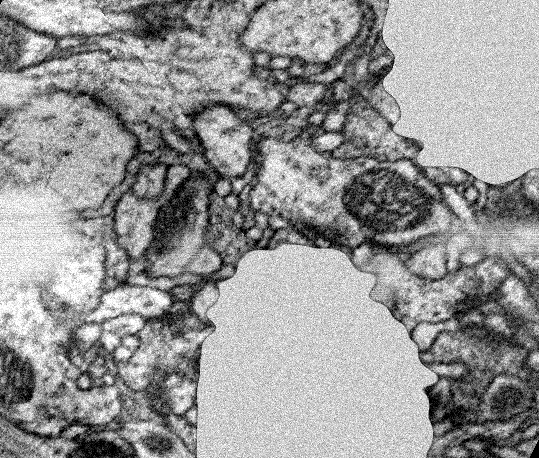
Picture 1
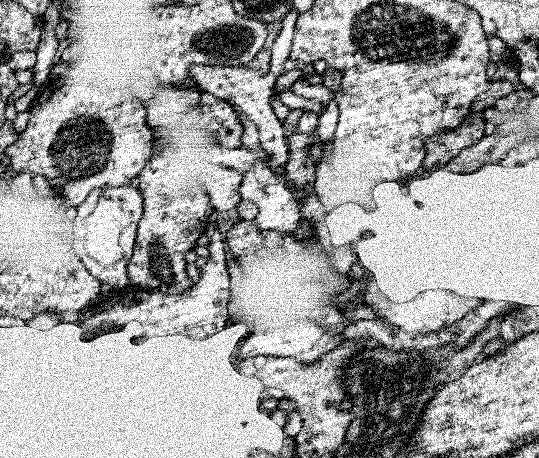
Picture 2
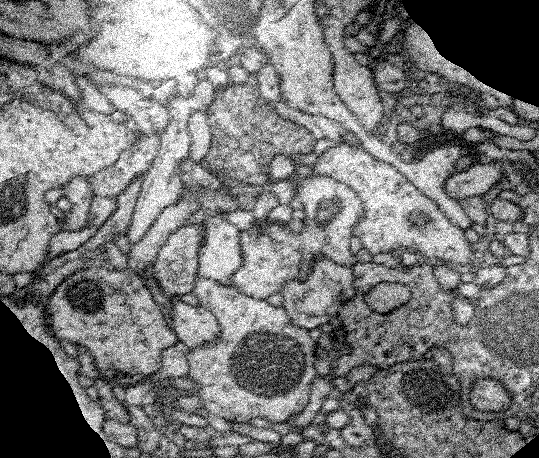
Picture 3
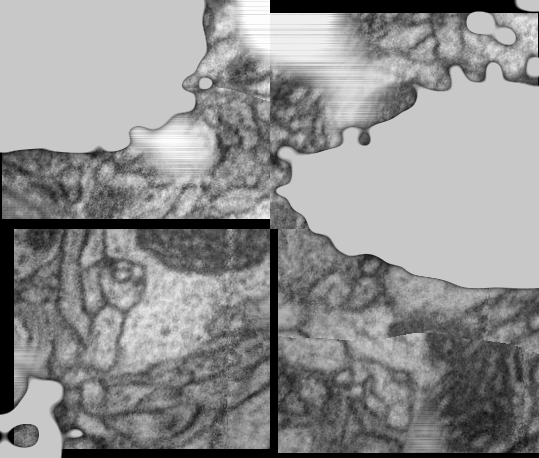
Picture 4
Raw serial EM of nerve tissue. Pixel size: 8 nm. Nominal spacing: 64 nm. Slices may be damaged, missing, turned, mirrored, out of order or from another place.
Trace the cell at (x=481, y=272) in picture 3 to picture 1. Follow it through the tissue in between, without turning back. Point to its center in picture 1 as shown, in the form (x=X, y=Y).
(x=456, y=243)

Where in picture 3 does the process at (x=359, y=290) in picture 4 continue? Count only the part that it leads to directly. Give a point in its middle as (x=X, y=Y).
(x=251, y=59)

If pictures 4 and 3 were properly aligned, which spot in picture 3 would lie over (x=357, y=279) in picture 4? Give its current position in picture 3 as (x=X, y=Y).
(x=257, y=76)

